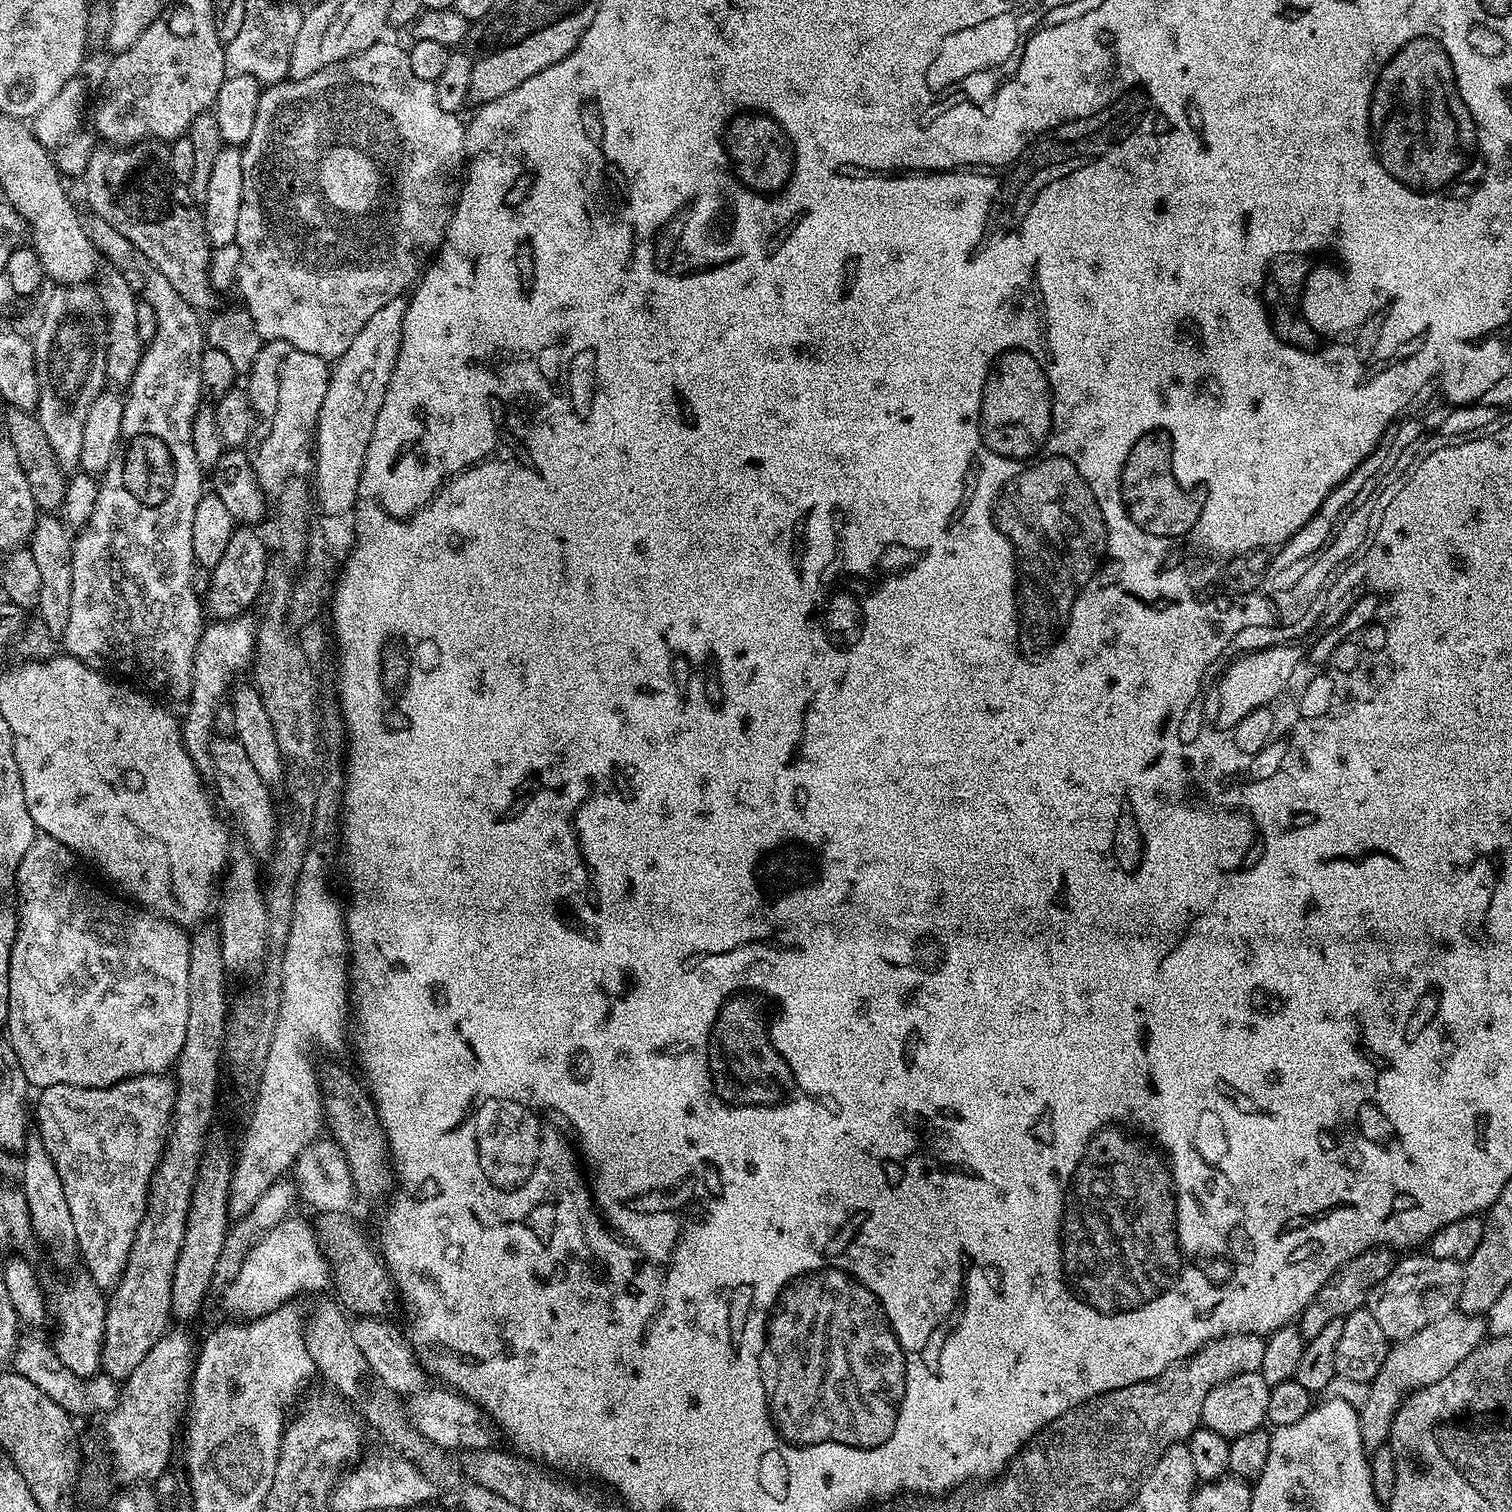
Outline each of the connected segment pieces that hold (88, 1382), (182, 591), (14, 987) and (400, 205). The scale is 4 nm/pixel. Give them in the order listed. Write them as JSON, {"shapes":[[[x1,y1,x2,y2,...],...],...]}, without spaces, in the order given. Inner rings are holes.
{"shapes":[[[24,1334,17,1340,16,1353,13,1354,11,1362,15,1372,30,1378,30,1382,34,1382,34,1386,38,1386,38,1390,42,1390,46,1398,58,1402,58,1406,62,1406,62,1410,66,1410,74,1418,88,1416,100,1410,106,1414,115,1411,120,1400,120,1386,116,1380,109,1378,103,1372,97,1373,90,1379,74,1374,74,1370,70,1370,70,1366,62,1362,55,1347,49,1341,47,1344,36,1336,38,1335]],[[102,219,95,223,100,231,94,236,96,247,105,261,126,278,137,297,154,306,158,330,146,345,138,370,134,370,131,382,126,385,122,434,116,444,116,453,102,474,101,480,104,481,96,492,96,501,84,529,74,536,74,587,70,622,66,622,62,637,63,651,95,672,123,678,157,697,165,696,160,697,165,701,184,702,192,685,194,654,206,627,206,612,201,597,196,597,198,565,194,558,194,510,198,510,206,480,200,477,202,469,198,458,194,458,192,441,194,414,202,403,200,363,206,347,206,328,202,320,200,324,201,313,192,308,190,302,174,290,174,286,170,286,162,270,158,270,158,266,154,266,154,262,150,262,134,242,122,238,114,226]],[[43,834,26,850,16,871,16,937,10,950,10,998,6,1039,12,1045,18,1062,22,1062,22,1074,26,1074,33,1089,43,1090,50,1086,82,1086,83,1088,108,1088,135,1076,158,1076,167,1073,180,1057,182,1042,186,1042,186,1013,190,999,190,974,188,973,189,935,181,925,173,924,139,906,103,892,91,884,80,869,81,861,62,842]],[[387,42,370,46,342,62,334,62,330,66,318,70,318,74,310,74,310,78,302,78,301,80,287,78,279,83,269,84,261,91,258,110,254,114,254,130,250,130,250,138,242,146,242,210,238,213,238,234,235,243,242,250,242,266,238,266,236,288,238,293,240,292,241,298,244,299,241,300,243,307,247,308,250,318,254,318,256,333,259,334,261,341,281,340,282,342,290,342,290,346,298,346,298,350,306,350,306,354,318,354,318,358,334,362,342,354,346,354,350,342,354,342,354,334,358,334,358,330,362,330,362,326,366,326,366,322,370,322,370,318,377,310,382,310,382,306,386,306,386,302,390,302,390,298,404,296,417,283,418,277,426,267,426,262,433,259,434,253,444,241,444,235,448,232,448,223,456,212,456,201,460,198,462,177,466,172,466,153,464,151,466,124,463,119,460,121,460,118,457,113,447,112,442,110,442,106,438,106,435,83,415,76,414,70,410,70,410,58,407,51,403,47,400,49,398,45,387,44]]]}

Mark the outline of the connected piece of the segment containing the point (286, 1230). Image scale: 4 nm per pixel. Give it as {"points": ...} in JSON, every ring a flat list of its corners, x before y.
{"points":[[289,1218,263,1233,244,1253,224,1292,224,1308,232,1318,255,1318,289,1303,299,1292,320,1292,333,1283,316,1229,304,1220]]}

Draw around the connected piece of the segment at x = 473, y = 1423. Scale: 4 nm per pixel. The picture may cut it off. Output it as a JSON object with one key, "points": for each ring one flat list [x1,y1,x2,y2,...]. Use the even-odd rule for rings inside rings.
{"points":[[444,1386,429,1387,427,1390,409,1395,406,1400,406,1416,412,1428,437,1449,458,1448,457,1450,480,1451,493,1447,493,1425,483,1410,459,1392,449,1390]]}

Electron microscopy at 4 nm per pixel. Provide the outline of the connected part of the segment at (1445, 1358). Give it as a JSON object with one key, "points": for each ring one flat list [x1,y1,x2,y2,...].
{"points":[[1457,1310,1430,1322,1430,1326,1418,1330,1418,1334,1410,1334,1410,1338,1395,1341,1388,1349,1386,1362,1382,1362,1382,1370,1378,1370,1376,1377,1370,1381,1370,1395,1358,1409,1365,1448,1371,1450,1385,1447,1396,1412,1404,1405,1404,1399,1419,1388,1442,1382,1442,1378,1446,1378,1446,1374,1450,1374,1458,1362,1465,1360,1485,1340,1485,1317,1471,1316]]}

